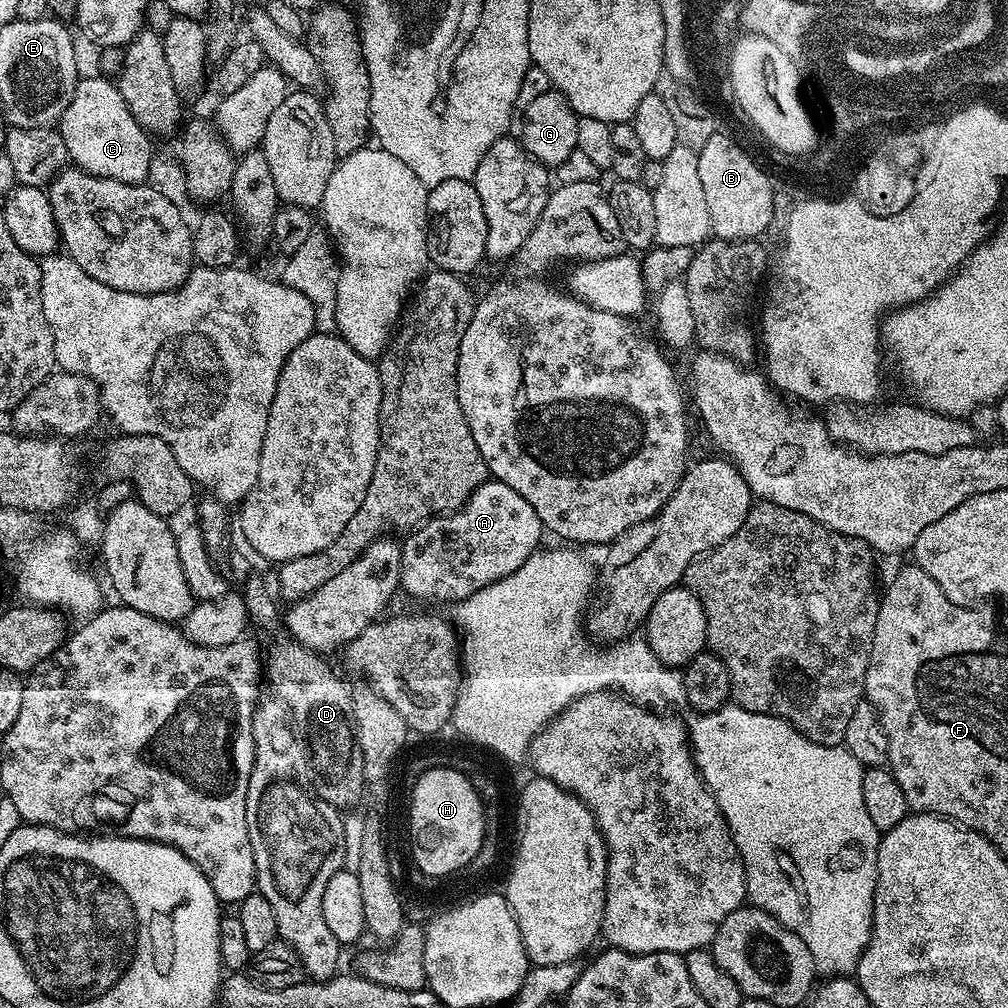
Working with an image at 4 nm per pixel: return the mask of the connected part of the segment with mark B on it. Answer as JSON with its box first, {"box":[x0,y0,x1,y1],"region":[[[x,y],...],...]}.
{"box":[697,130,777,240],"region":[[[717,130],[697,151],[699,181],[702,182],[706,205],[709,210],[711,235],[718,240],[754,240],[763,237],[763,232],[771,226],[776,216],[774,198],[777,193],[772,189],[772,180],[755,164],[753,157],[746,150],[738,150],[735,139],[731,135],[723,136],[723,131]]]}

